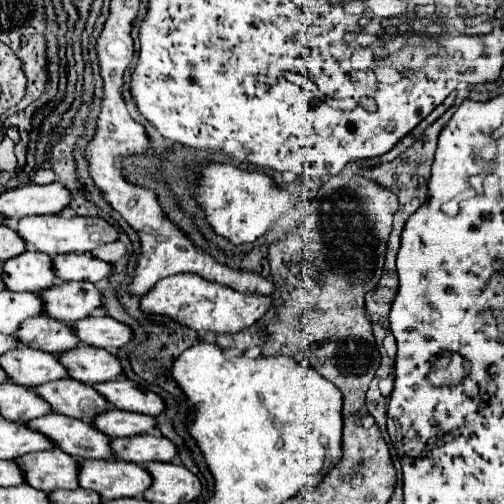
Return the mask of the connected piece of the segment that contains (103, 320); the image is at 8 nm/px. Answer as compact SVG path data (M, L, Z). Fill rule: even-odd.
M88 316L72 324L72 328L84 344L104 348L108 352L118 352L134 340L132 328L110 316Z

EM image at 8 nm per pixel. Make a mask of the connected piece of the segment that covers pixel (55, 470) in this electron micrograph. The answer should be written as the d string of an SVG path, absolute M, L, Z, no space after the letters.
M44 450L16 458L24 470L26 482L38 490L52 492L58 488L76 490L78 486L78 460L66 452Z

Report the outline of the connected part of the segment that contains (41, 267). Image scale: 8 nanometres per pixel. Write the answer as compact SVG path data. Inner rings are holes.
M28 250L4 262L4 282L14 292L42 292L48 290L56 276L52 272L52 258L44 252Z

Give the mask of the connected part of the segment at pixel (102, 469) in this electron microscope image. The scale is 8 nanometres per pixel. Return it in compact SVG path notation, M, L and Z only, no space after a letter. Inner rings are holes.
M80 460L80 486L98 492L106 500L142 498L150 484L152 484L152 476L144 472L144 466L124 464L118 460Z

